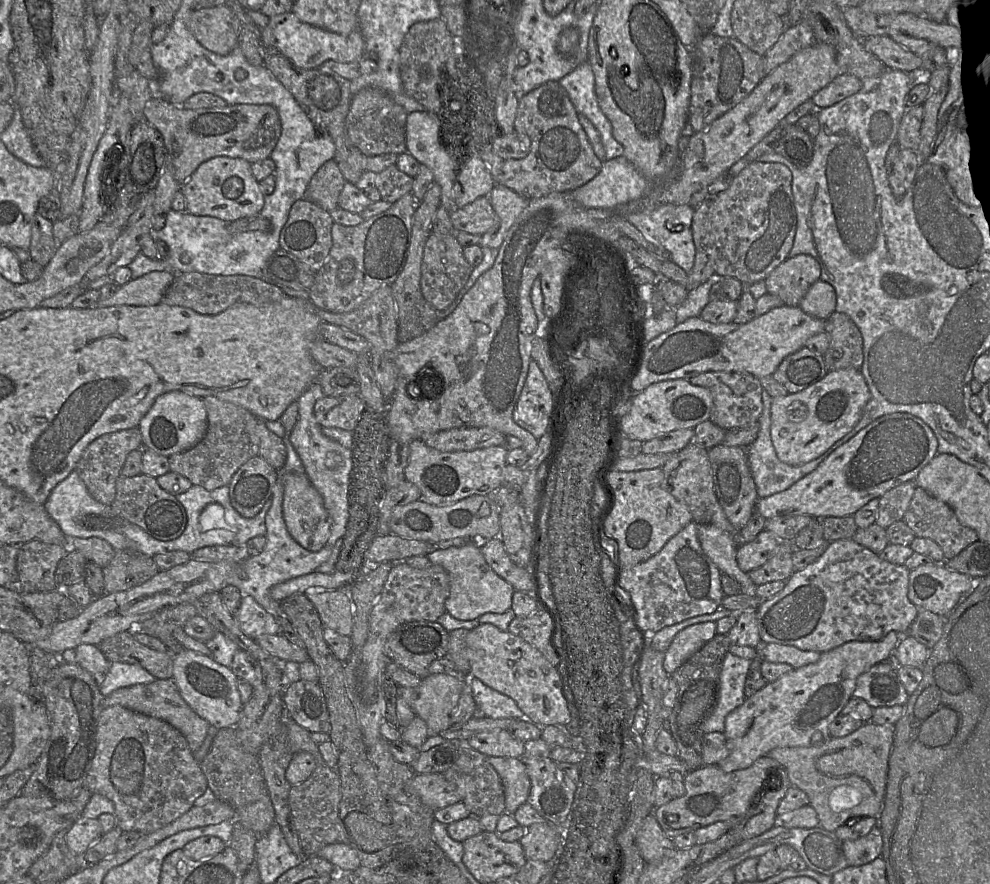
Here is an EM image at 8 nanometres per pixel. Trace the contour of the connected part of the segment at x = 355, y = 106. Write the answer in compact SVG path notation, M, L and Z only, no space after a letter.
M366 87L355 94L346 118L346 131L350 142L366 156L401 154L406 148L406 121L408 113L403 106L384 90Z

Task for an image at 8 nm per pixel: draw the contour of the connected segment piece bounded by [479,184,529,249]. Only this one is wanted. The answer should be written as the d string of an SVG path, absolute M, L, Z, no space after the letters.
M501 184L493 187L489 198L495 211L495 224L481 236L479 245L499 249L507 231L526 208L529 199Z

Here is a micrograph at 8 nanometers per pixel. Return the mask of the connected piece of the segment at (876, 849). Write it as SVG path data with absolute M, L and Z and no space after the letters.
M878 827L857 840L843 841L848 866L861 866L881 857L883 840Z

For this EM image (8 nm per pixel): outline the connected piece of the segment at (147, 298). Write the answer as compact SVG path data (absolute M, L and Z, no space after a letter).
M168 271L149 272L119 286L112 297L98 301L95 307L118 305L152 306L159 304L166 290L174 281L175 276L176 273Z

